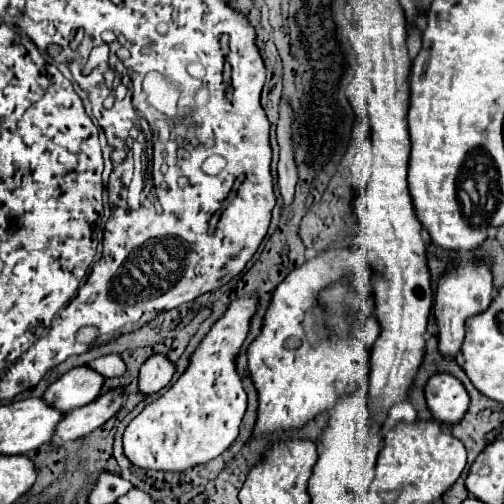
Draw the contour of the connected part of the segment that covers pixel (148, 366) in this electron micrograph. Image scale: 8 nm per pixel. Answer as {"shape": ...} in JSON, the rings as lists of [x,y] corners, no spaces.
{"shape":[[[155,353],[143,363],[139,371],[139,389],[145,395],[157,393],[173,379],[173,375],[175,375],[175,363],[169,361],[165,353]]]}

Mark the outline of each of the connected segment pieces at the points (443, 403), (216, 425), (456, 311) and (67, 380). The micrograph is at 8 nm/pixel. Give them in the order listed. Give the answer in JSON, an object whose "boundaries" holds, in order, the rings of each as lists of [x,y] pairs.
{"boundaries":[[[[435,375],[425,385],[425,399],[431,419],[443,427],[457,425],[469,409],[469,395],[459,379],[451,375]]],[[[253,297],[235,299],[201,341],[187,371],[169,387],[169,391],[145,405],[145,409],[127,425],[123,433],[123,451],[135,467],[185,471],[217,459],[237,439],[247,409],[247,395],[235,371],[235,357],[247,337],[255,307],[257,303]]],[[[471,261],[465,265],[459,265],[457,269],[451,269],[445,273],[437,285],[433,315],[437,321],[437,337],[439,337],[439,351],[443,357],[455,359],[461,351],[463,337],[465,337],[465,321],[477,313],[483,313],[493,299],[493,277],[489,267],[483,261]]],[[[81,365],[81,367],[73,367],[53,385],[49,385],[43,397],[47,403],[67,413],[75,407],[83,407],[91,403],[99,395],[103,383],[105,377],[101,373],[97,373],[87,365]]]]}

